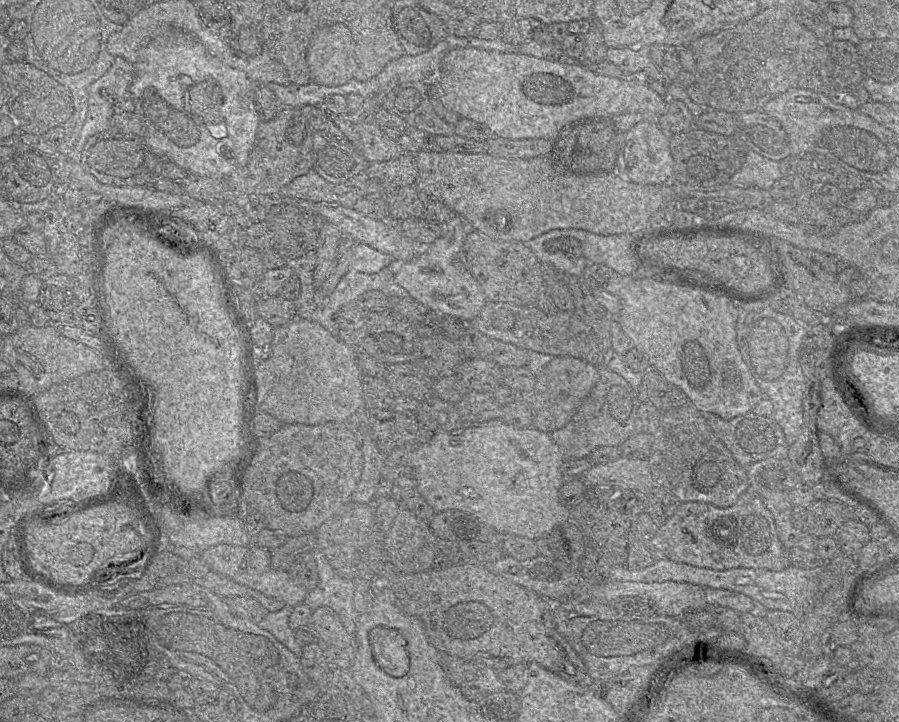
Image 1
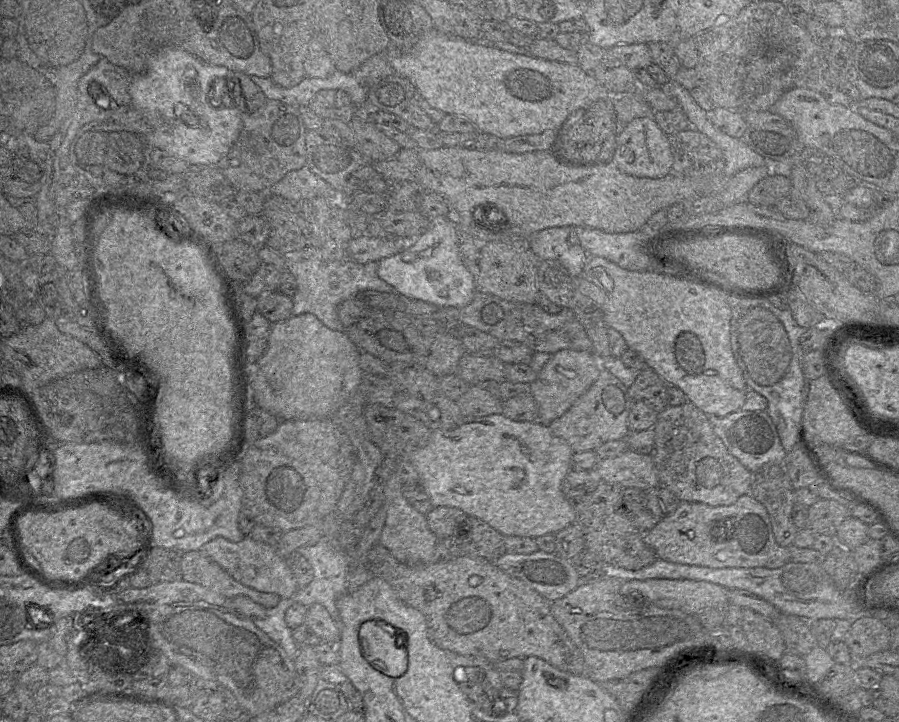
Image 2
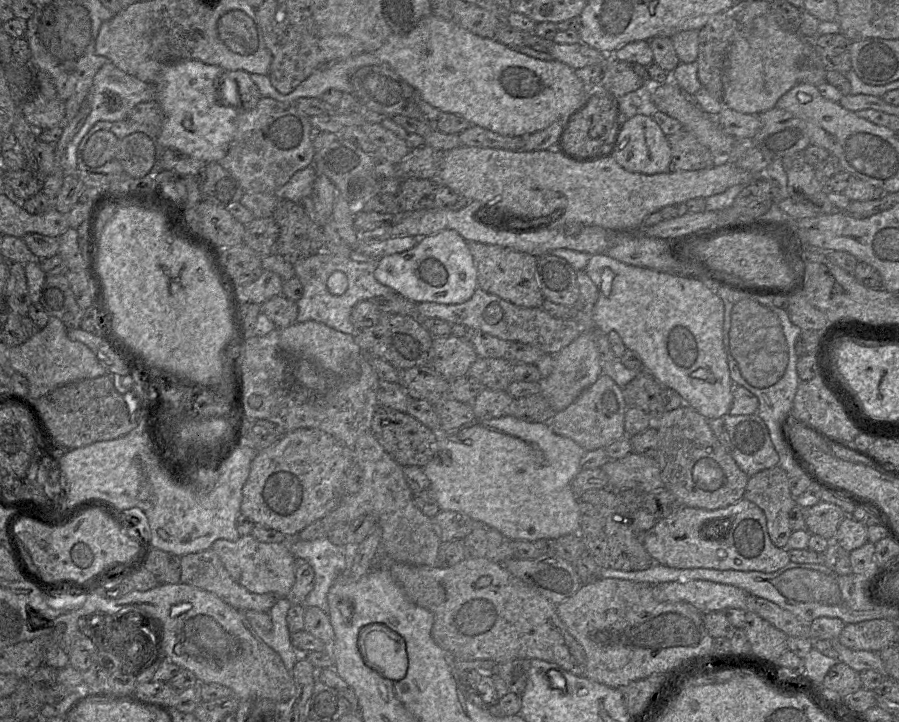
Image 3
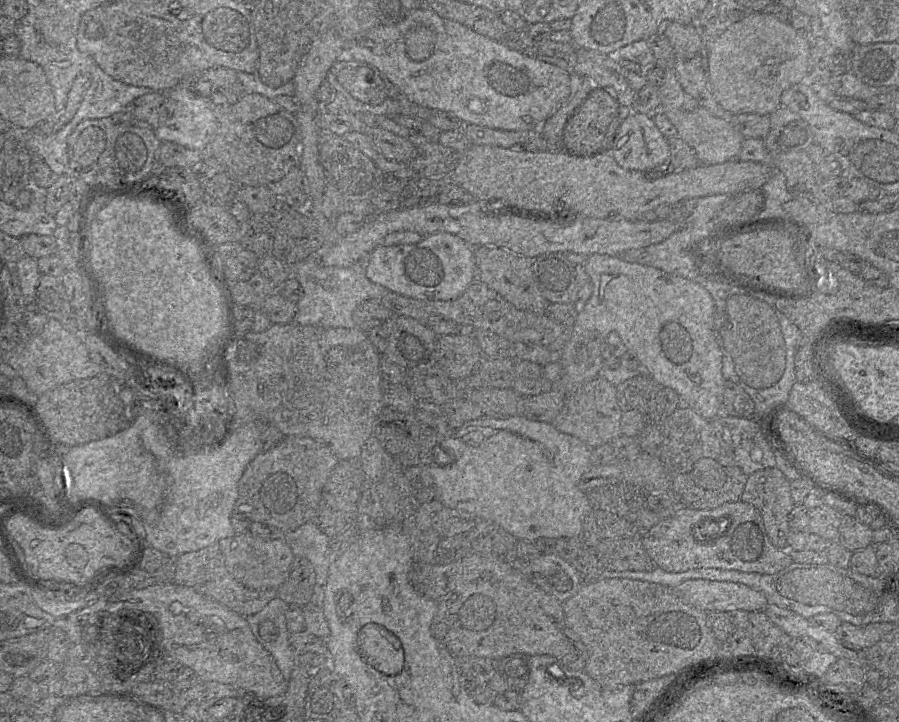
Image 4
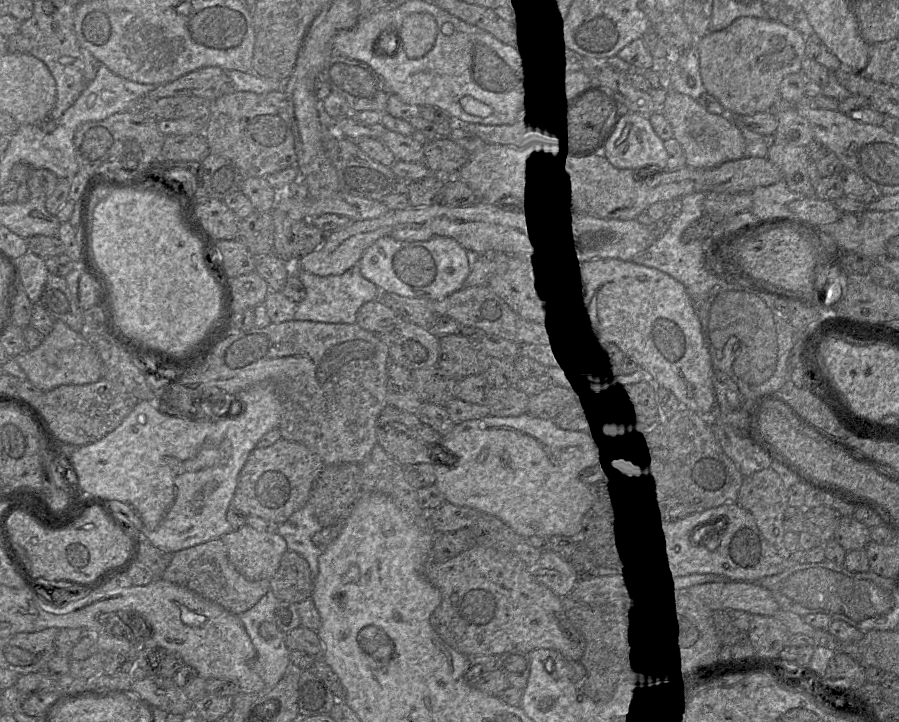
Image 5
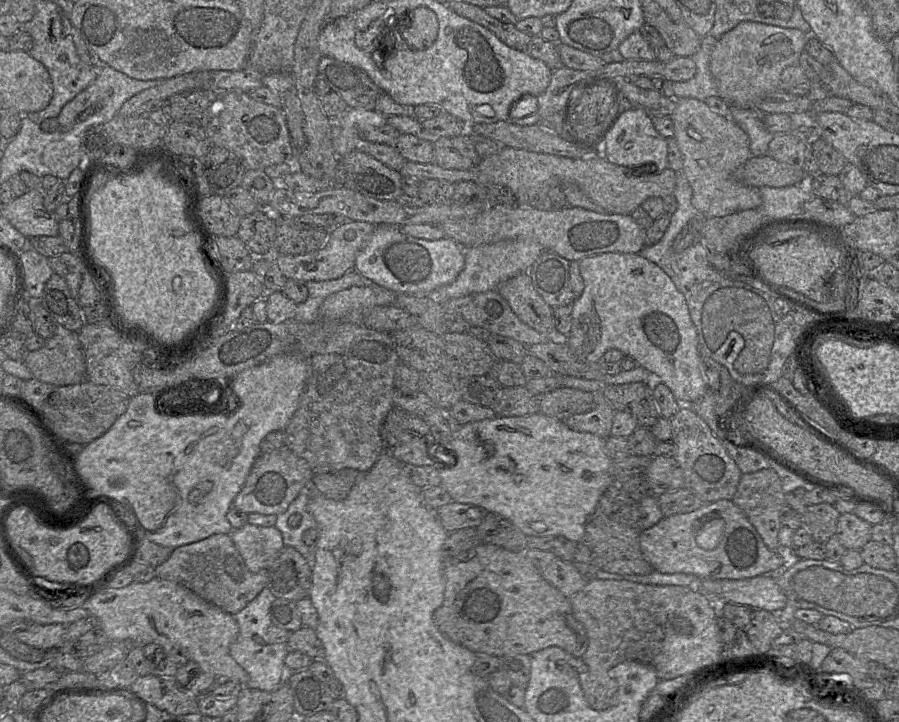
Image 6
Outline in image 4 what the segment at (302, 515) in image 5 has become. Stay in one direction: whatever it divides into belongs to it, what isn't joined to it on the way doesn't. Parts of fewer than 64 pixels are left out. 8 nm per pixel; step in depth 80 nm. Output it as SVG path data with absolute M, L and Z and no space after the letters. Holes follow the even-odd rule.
M315 520L301 525L294 531L286 532L282 539L295 557L306 558L313 565L316 583L311 603L322 608L329 567L339 553L330 549L330 538L321 531Z

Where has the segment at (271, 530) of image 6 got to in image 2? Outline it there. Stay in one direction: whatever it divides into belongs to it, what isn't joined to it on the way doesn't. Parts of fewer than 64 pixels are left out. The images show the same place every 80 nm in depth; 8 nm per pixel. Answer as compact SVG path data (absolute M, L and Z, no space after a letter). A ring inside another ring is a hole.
M245 536L240 542L217 537L198 551L213 559L236 581L254 590L274 593L281 598L292 598L299 589L288 560L278 554L277 548L255 541L249 536Z

